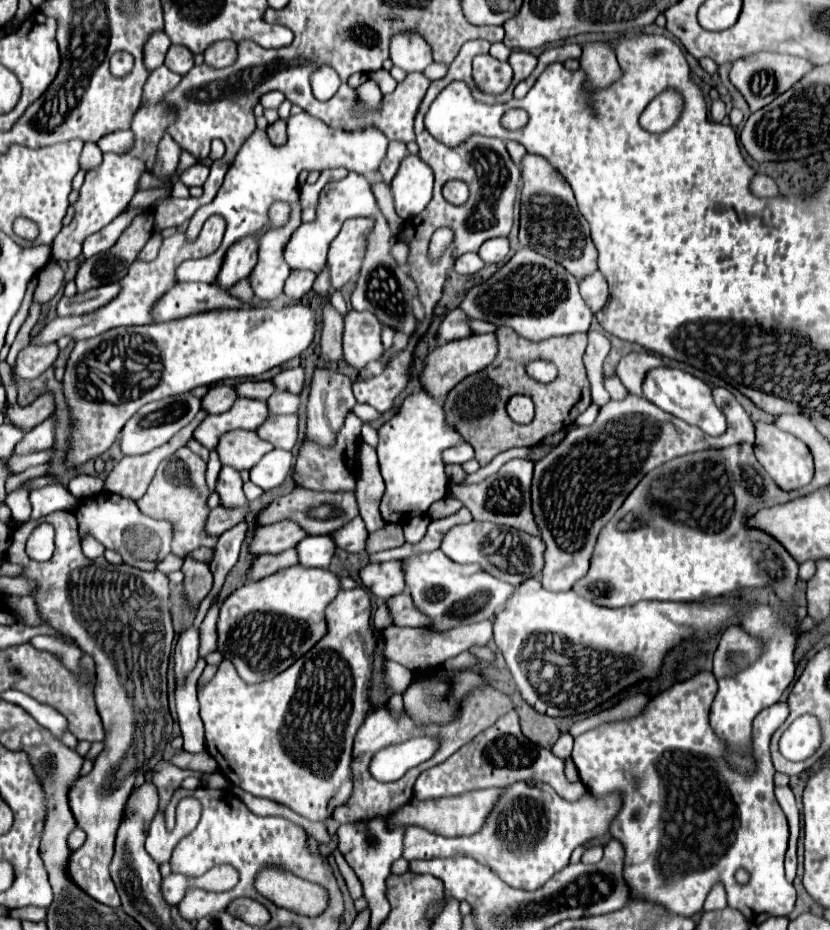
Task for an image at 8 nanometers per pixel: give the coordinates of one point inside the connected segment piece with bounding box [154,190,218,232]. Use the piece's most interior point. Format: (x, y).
(172, 212)

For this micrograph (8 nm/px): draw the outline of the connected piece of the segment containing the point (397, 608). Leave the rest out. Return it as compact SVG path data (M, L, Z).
M402 592L386 602L394 616L394 624L398 624L398 626L432 626L432 620L414 606L414 600L408 592Z

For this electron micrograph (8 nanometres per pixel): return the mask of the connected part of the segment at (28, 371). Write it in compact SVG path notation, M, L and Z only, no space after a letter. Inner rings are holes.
M48 344L48 346L28 346L24 348L18 358L14 372L18 380L34 380L38 378L46 368L54 366L58 358L58 346Z

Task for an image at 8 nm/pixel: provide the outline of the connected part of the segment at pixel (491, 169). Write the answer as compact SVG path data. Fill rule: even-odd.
M472 40L466 42L460 50L460 54L456 56L456 60L450 64L448 74L442 80L434 80L418 108L416 114L416 144L420 146L420 158L432 166L434 176L436 176L436 184L434 184L434 196L430 200L430 204L426 206L426 210L422 212L422 220L416 220L414 226L414 238L408 240L410 244L410 256L408 256L408 264L410 264L410 276L414 278L416 286L418 286L418 294L420 294L420 302L426 308L426 328L432 322L434 316L434 308L442 298L442 290L444 290L444 282L448 278L448 270L454 266L454 262L466 254L466 252L478 252L478 248L490 240L490 238L498 238L498 236L508 236L512 230L512 208L518 196L518 182L520 182L520 170L518 166L512 162L506 144L498 138L482 138L482 136L472 136L466 144L458 146L458 148L450 148L444 146L442 142L438 142L434 136L428 134L428 130L422 124L422 118L428 110L428 106L432 104L432 100L438 96L438 92L442 88L446 88L452 80L466 80L470 84L472 96L475 100L481 102L492 102L494 104L494 96L484 96L476 87L476 82L472 78L472 58L476 54L488 52L490 44L486 40ZM452 178L464 180L470 186L470 200L464 206L452 206L442 198L442 186ZM440 226L452 226L456 232L456 238L452 242L452 246L448 246L448 250L444 252L440 264L436 268L430 266L428 262L428 244L430 244L430 236L436 228Z

